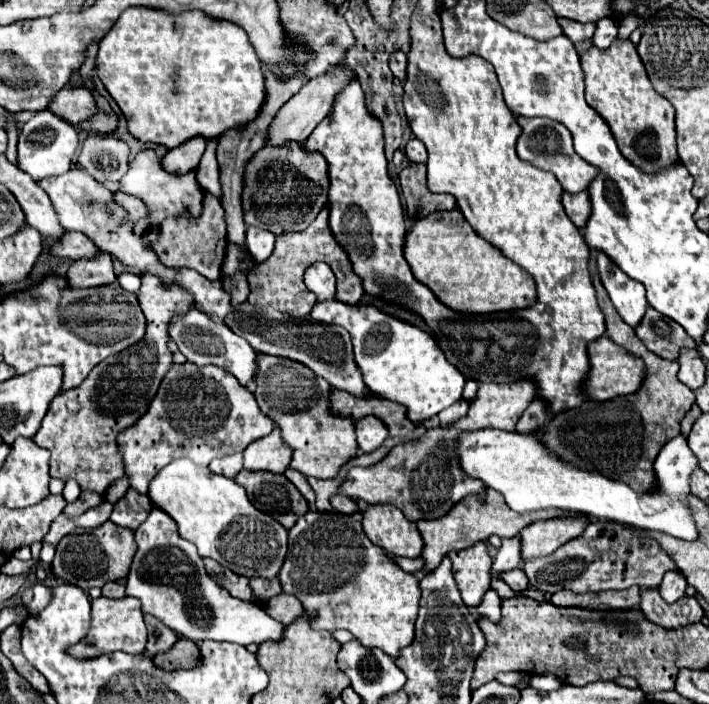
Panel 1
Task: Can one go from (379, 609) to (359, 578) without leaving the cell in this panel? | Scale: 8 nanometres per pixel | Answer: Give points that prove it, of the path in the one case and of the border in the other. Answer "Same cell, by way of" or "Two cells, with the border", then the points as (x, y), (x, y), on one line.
Same cell, by way of (374, 605)

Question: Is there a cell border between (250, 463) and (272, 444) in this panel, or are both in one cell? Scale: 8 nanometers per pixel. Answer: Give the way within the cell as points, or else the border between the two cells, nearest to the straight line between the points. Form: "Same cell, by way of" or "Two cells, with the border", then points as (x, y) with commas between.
Same cell, by way of (261, 454)

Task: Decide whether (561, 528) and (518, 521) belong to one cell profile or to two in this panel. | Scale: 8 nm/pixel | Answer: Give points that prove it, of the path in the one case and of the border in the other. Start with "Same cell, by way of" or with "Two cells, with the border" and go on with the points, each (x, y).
Two cells, with the border (518, 536), (521, 529), (540, 520), (584, 516)

